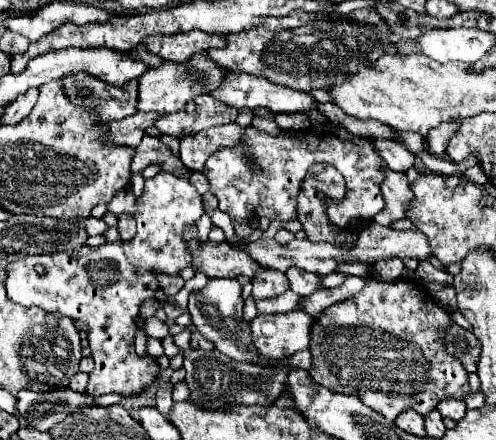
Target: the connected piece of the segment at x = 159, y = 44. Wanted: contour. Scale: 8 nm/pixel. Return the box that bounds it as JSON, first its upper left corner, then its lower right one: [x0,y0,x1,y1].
[141,32,225,62]

